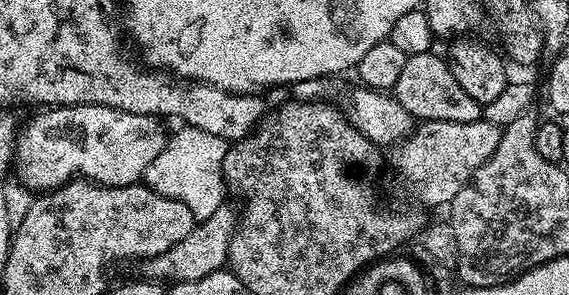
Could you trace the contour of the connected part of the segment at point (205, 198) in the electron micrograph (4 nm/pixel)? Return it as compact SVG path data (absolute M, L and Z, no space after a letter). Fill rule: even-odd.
M181 126L177 135L169 138L167 145L150 161L143 182L162 197L182 201L191 209L197 221L214 217L218 209L225 206L226 184L224 182L224 158L229 144L214 133L202 129Z

